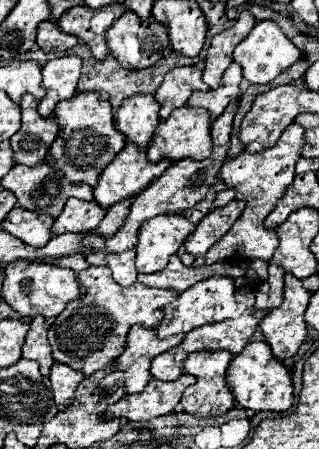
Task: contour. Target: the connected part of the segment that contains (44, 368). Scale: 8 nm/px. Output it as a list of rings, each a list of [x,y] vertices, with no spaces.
[[[35,316],[31,320],[31,328],[29,328],[25,344],[23,344],[23,358],[39,362],[41,374],[49,376],[49,370],[53,366],[53,356],[51,356],[51,348],[47,342],[45,318],[41,318],[41,316]]]

